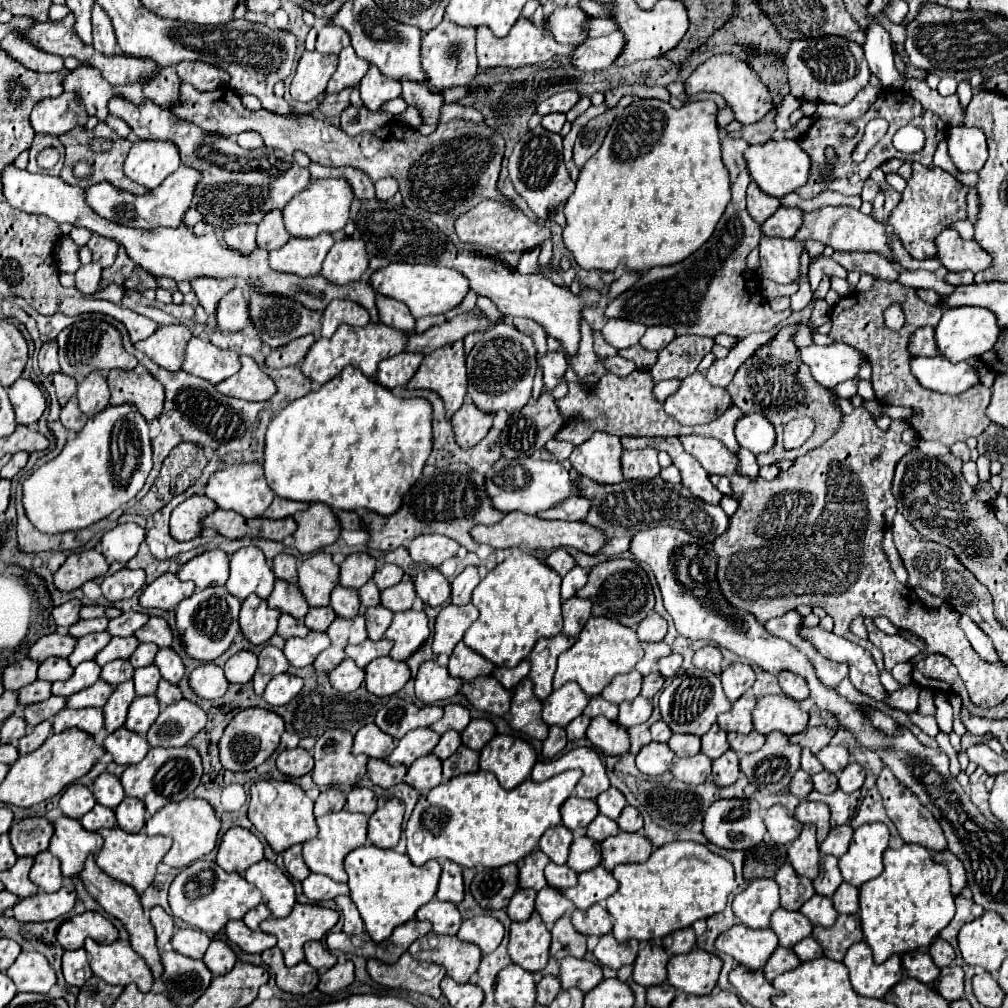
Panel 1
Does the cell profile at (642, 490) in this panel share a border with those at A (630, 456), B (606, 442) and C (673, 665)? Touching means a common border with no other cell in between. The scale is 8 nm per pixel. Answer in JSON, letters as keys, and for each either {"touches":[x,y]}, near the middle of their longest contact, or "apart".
{"A":{"touches":[641,478]},"B":{"touches":[600,482]},"C":"apart"}

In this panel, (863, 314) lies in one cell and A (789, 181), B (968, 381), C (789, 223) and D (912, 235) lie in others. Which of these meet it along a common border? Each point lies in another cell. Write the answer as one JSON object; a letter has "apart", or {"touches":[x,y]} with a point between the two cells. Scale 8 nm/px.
{"A":"apart","B":{"touches":[933,389]},"C":"apart","D":"apart"}

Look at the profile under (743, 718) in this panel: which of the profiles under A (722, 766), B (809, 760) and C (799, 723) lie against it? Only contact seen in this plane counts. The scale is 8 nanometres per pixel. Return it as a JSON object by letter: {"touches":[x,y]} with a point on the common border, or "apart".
{"A":"apart","B":"apart","C":{"touches":[752,713]}}

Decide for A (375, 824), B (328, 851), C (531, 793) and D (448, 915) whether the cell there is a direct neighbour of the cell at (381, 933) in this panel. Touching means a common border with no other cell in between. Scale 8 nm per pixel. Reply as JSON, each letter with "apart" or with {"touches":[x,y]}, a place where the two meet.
{"A":{"touches":[380,847]},"B":{"touches":[346,856]},"C":{"touches":[423,863]},"D":{"touches":[423,905]}}

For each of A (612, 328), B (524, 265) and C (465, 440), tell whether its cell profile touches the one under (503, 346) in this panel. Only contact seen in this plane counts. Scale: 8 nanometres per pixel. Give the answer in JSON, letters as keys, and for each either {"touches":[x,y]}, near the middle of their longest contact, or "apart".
{"A":"apart","B":"apart","C":{"touches":[479,407]}}

